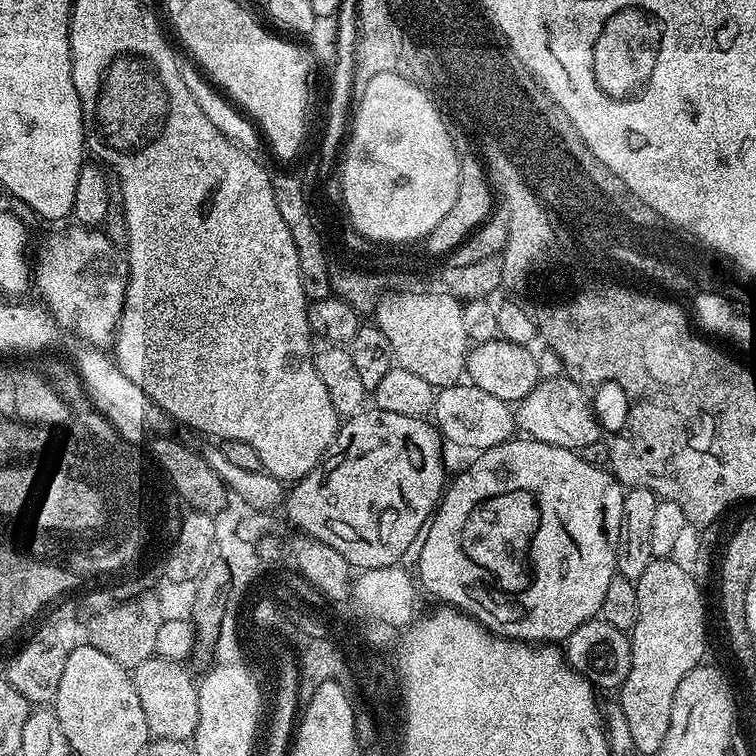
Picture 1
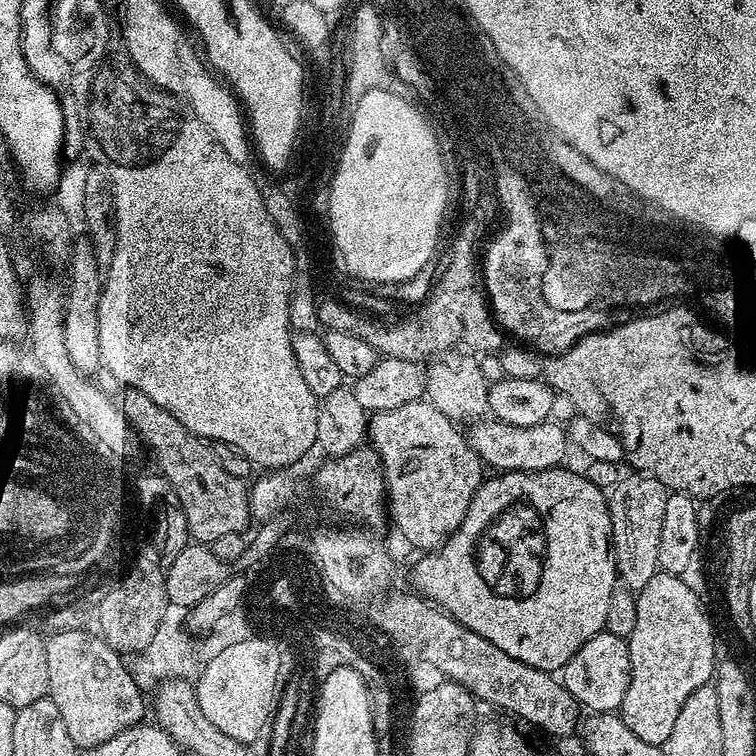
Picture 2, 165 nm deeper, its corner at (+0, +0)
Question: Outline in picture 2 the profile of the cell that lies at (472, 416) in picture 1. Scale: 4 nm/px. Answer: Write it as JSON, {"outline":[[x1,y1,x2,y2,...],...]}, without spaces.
{"outline":[[484,418,475,421,468,432,469,444,479,454,487,467,496,468,501,472,537,472,538,470,559,467,567,448,570,448,570,440,567,431,547,420,536,423,534,426,522,427,502,423,495,418]]}

